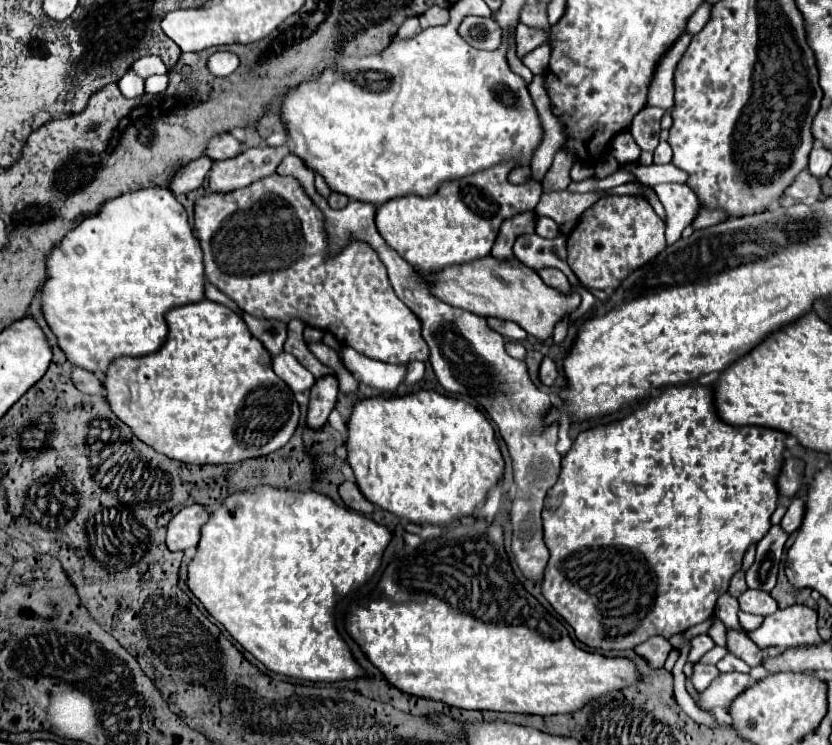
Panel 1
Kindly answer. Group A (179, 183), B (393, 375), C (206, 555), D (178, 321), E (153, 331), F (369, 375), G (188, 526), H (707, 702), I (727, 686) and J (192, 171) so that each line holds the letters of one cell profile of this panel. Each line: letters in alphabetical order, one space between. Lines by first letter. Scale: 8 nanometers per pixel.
A J
B F
C
D
E
G
H I

